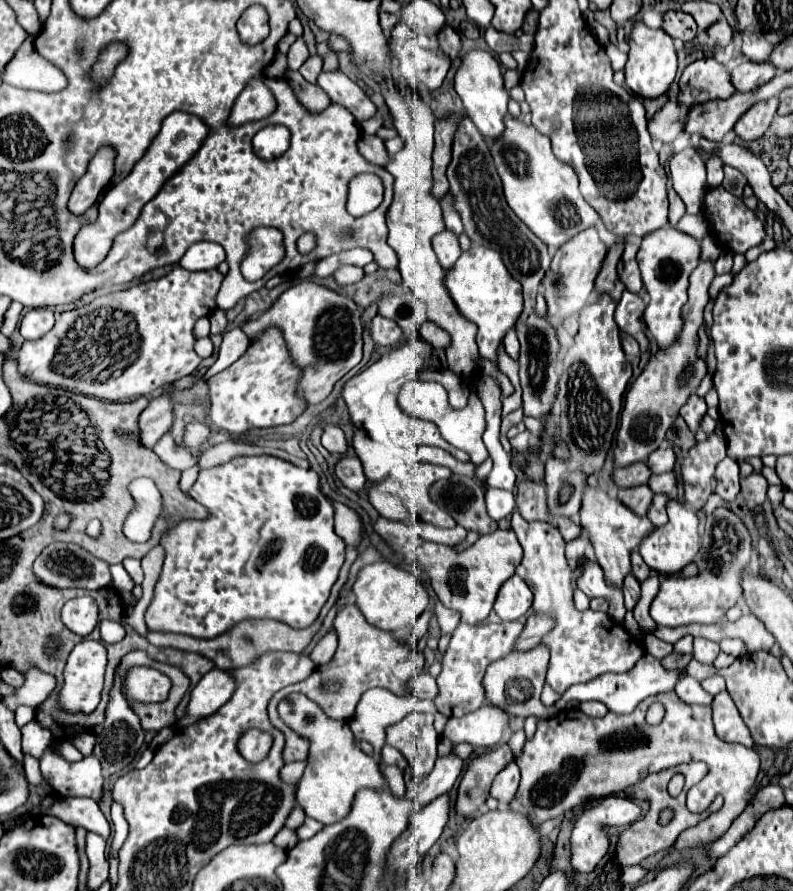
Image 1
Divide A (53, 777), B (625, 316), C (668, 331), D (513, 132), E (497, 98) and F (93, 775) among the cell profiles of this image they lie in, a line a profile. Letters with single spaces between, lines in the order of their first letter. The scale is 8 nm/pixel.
A F
B
C
D
E

